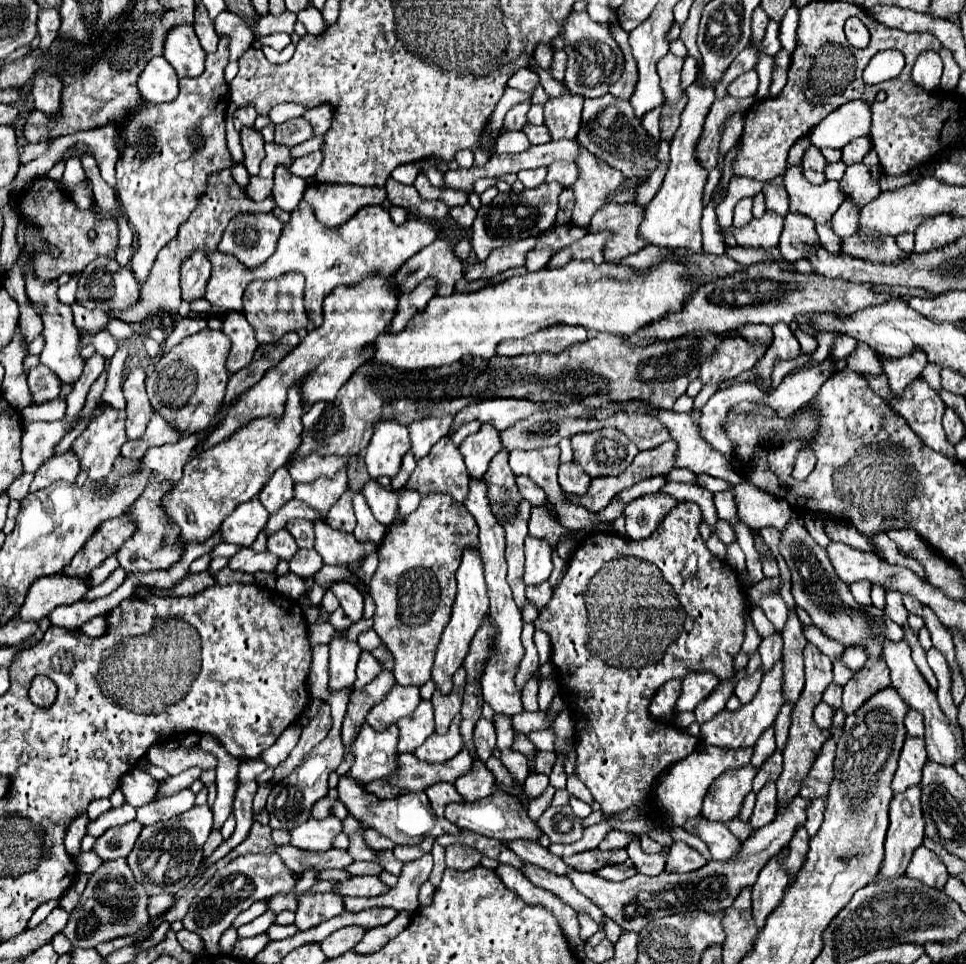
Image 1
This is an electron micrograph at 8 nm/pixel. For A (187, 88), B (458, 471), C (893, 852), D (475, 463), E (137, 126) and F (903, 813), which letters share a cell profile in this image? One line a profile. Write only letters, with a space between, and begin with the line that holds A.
A E
B
C F
D

